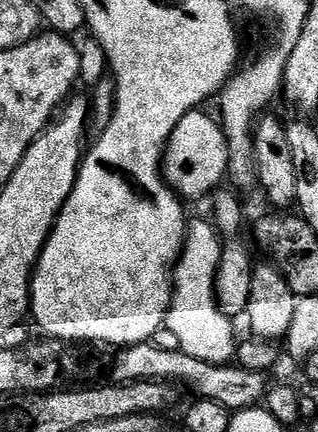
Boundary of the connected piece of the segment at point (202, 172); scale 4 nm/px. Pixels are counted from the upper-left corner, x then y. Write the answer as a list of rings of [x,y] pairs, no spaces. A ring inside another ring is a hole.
[[[206,110],[189,112],[176,126],[176,130],[172,130],[160,167],[165,183],[169,184],[179,197],[187,201],[194,200],[197,196],[209,197],[222,184],[221,180],[227,179],[230,171],[230,151],[221,123],[215,117],[213,120]]]

